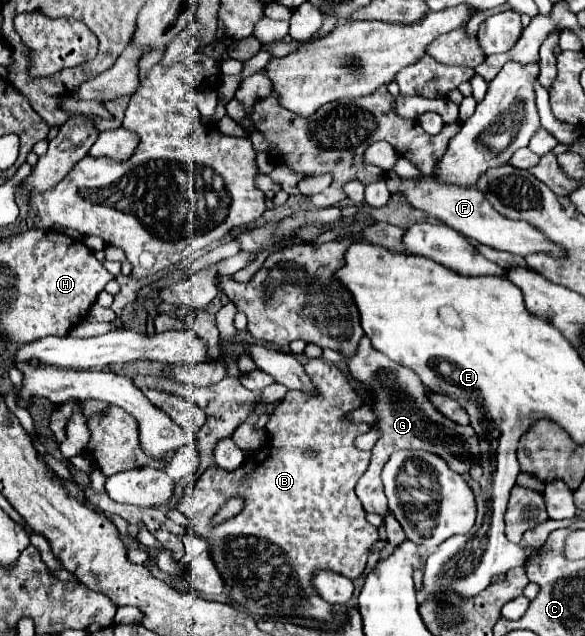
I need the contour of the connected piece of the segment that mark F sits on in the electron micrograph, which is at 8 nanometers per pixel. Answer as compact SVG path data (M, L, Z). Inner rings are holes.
M422 178L418 182L414 180L402 180L400 194L408 198L408 202L414 208L426 210L428 214L434 214L442 224L448 224L450 228L458 230L466 238L472 238L476 242L482 242L494 250L504 250L518 256L528 254L548 254L556 260L566 258L566 250L558 244L554 244L550 238L540 234L536 226L532 226L526 220L510 220L502 216L498 210L492 208L492 204L486 200L486 196L478 188L464 188L464 186L452 186L452 184L440 184L434 178Z

